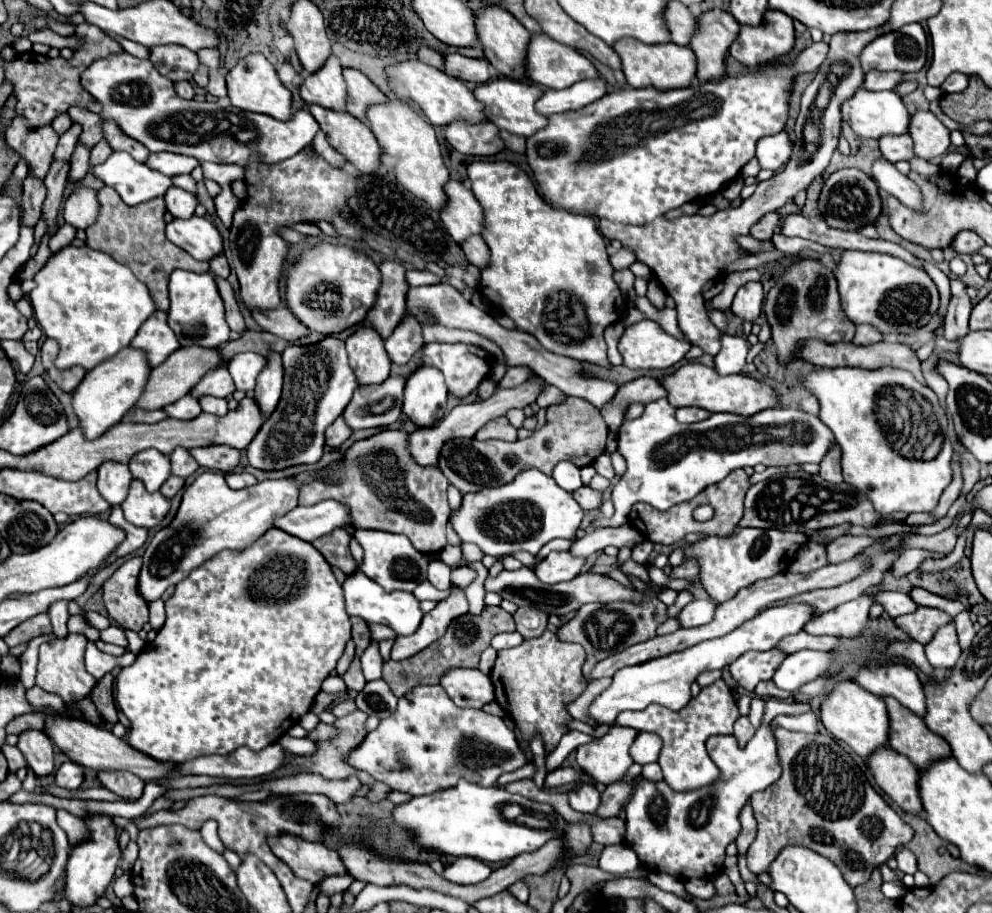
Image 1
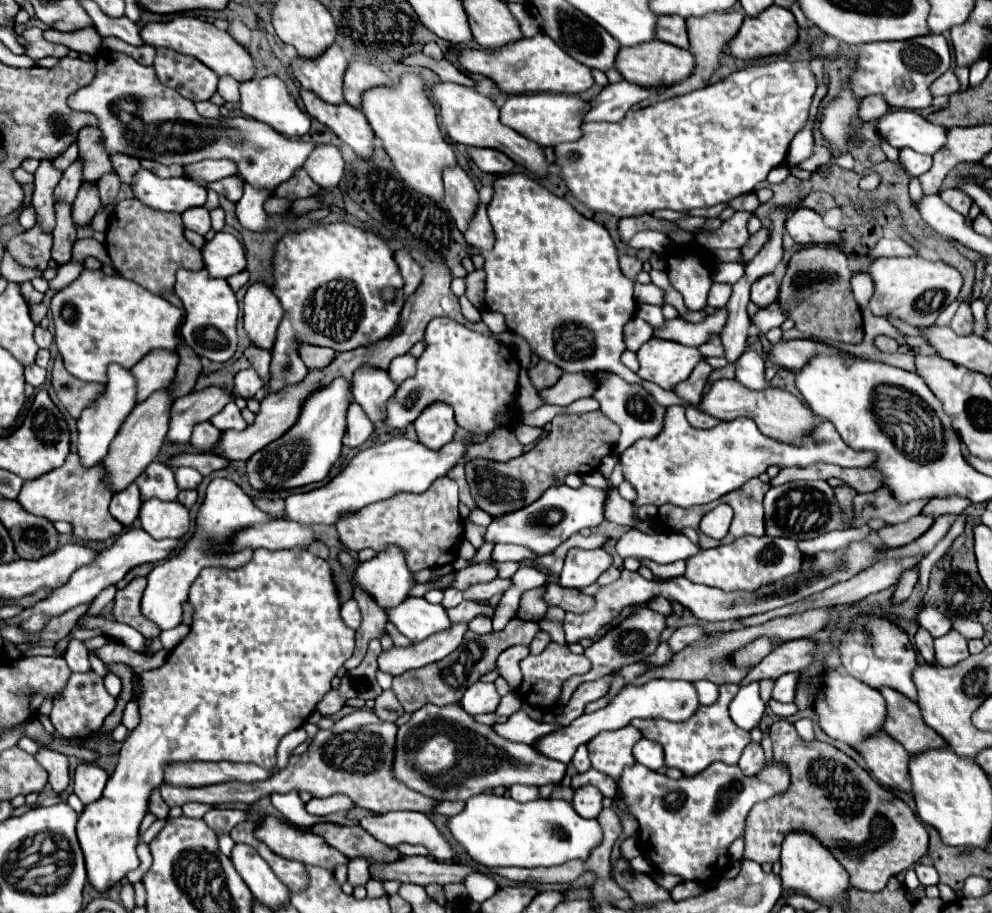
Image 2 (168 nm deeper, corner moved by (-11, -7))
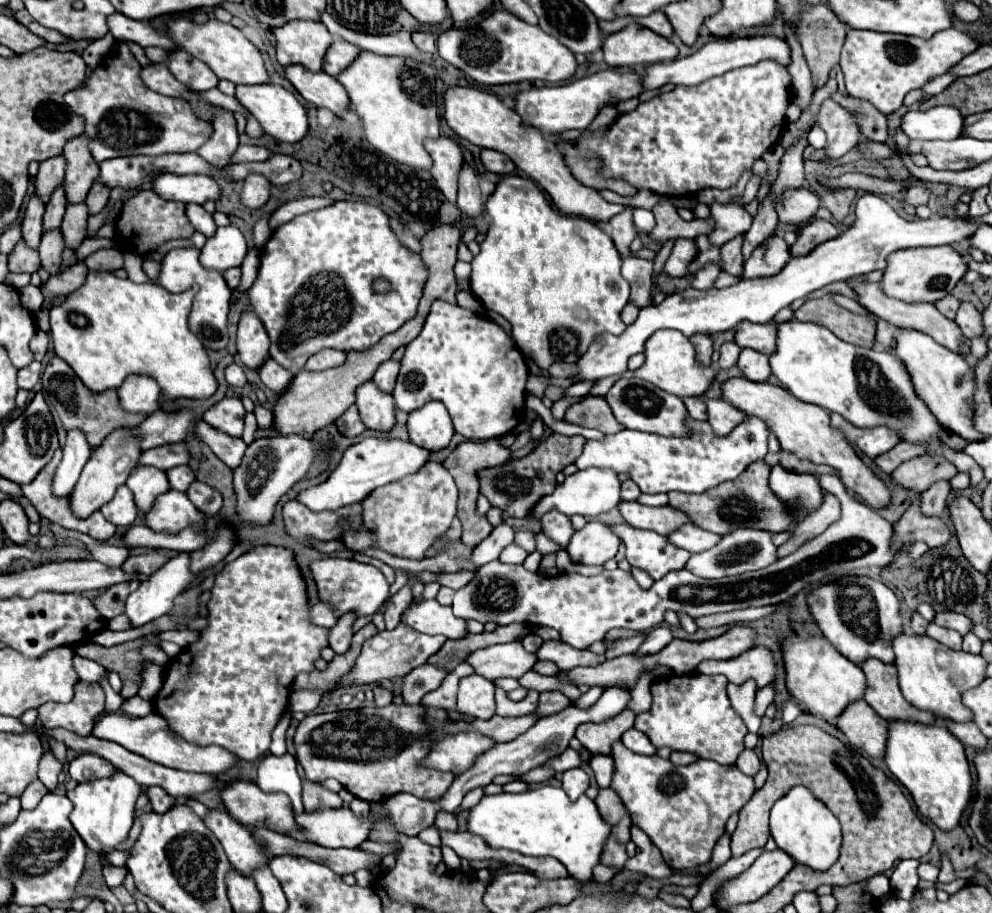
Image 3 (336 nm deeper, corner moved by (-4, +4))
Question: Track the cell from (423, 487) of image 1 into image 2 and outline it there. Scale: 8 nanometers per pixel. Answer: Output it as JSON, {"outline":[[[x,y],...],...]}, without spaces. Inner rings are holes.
{"outline":[[[438,478],[424,494],[398,492],[396,496],[368,504],[358,512],[342,514],[336,528],[342,544],[352,552],[360,552],[362,548],[382,550],[388,544],[398,544],[406,552],[412,572],[446,566],[458,558],[456,550],[460,548],[464,534],[458,512],[458,486],[450,478]]]}

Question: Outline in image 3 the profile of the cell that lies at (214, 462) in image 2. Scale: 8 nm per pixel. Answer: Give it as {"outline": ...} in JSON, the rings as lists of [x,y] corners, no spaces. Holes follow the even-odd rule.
{"outline":[[[173,443],[163,447],[153,447],[149,451],[143,451],[139,457],[139,465],[157,467],[161,471],[173,469],[177,465],[185,465],[189,461],[189,453],[185,449],[185,443]]]}

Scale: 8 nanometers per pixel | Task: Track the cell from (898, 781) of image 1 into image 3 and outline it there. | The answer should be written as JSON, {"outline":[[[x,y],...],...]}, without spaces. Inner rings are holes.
{"outline":[[[863,699],[847,705],[835,725],[845,733],[853,749],[873,759],[881,759],[885,755],[887,721],[879,717]]]}

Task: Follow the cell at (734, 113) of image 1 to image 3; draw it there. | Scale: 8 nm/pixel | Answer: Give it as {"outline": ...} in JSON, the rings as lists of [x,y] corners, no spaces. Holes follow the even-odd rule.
{"outline":[[[765,61],[753,67],[727,71],[725,75],[707,79],[701,85],[677,85],[669,93],[661,93],[631,113],[619,115],[613,125],[593,135],[583,133],[577,141],[581,151],[593,151],[603,157],[603,177],[625,179],[637,189],[649,189],[665,197],[693,195],[701,189],[727,189],[737,183],[745,167],[751,167],[785,127],[785,111],[789,107],[789,71],[779,63]]]}

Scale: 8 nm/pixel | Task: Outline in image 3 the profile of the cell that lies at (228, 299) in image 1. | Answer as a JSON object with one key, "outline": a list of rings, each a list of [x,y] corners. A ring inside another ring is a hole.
{"outline":[[[271,359],[269,363],[265,363],[265,367],[261,367],[259,377],[261,377],[263,385],[269,387],[275,395],[283,395],[289,389],[295,375],[293,375],[293,371],[287,371],[285,367],[281,367],[279,363],[275,363]]]}

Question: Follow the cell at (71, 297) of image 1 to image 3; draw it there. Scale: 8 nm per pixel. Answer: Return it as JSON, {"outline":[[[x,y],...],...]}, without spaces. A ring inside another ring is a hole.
{"outline":[[[89,271],[87,281],[79,287],[67,301],[51,309],[51,337],[55,343],[55,353],[69,363],[83,385],[93,393],[103,393],[107,389],[119,389],[129,375],[147,375],[155,379],[161,387],[165,399],[207,399],[217,391],[217,379],[211,371],[209,357],[201,341],[189,329],[193,291],[179,295],[169,293],[157,283],[133,283],[131,279],[119,279],[107,271]],[[75,315],[87,317],[87,327],[79,329],[73,319]]]}

